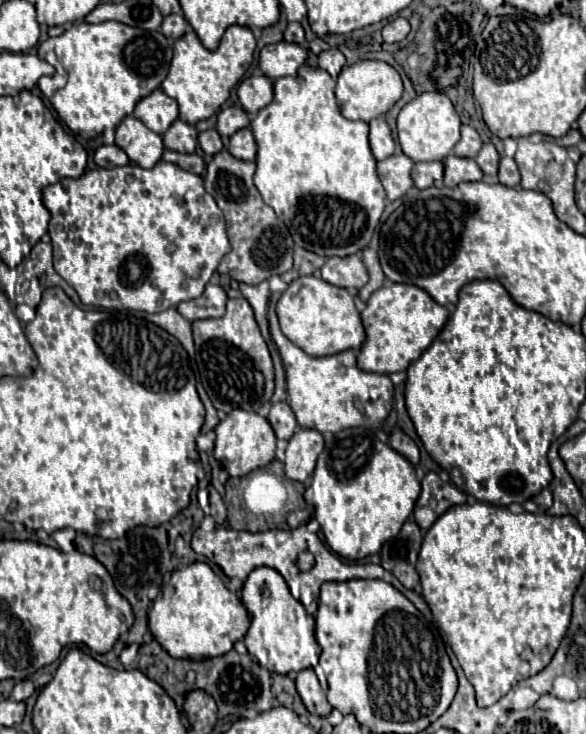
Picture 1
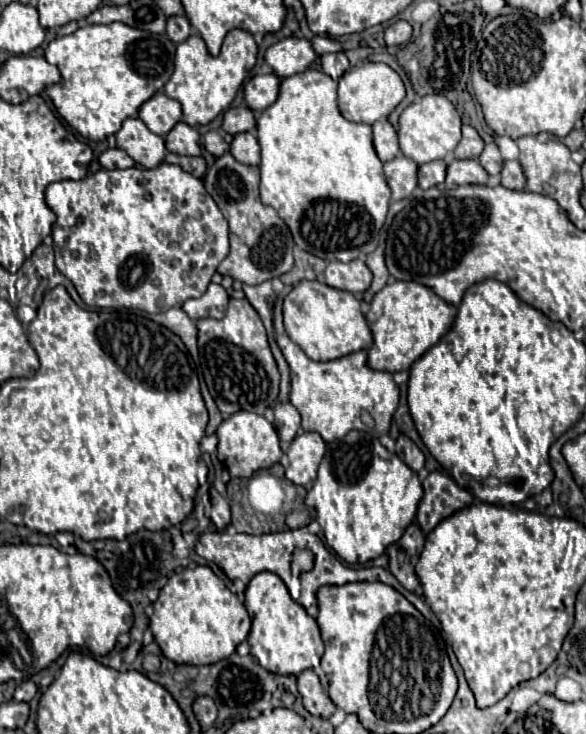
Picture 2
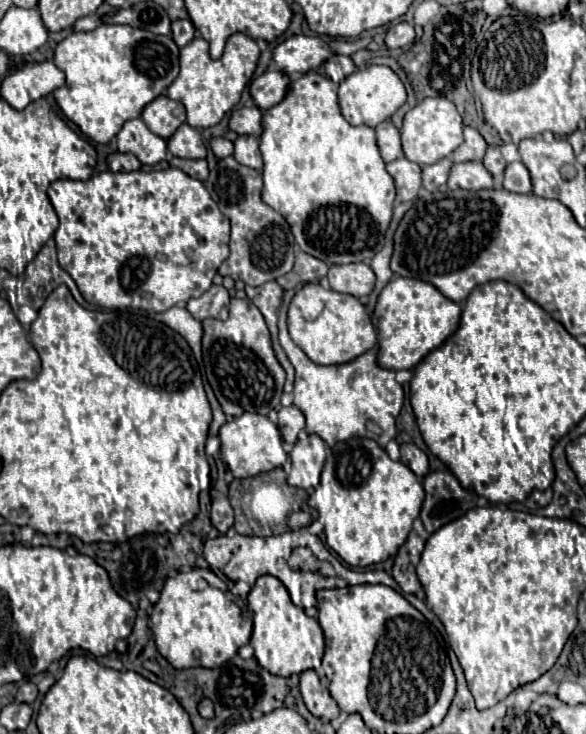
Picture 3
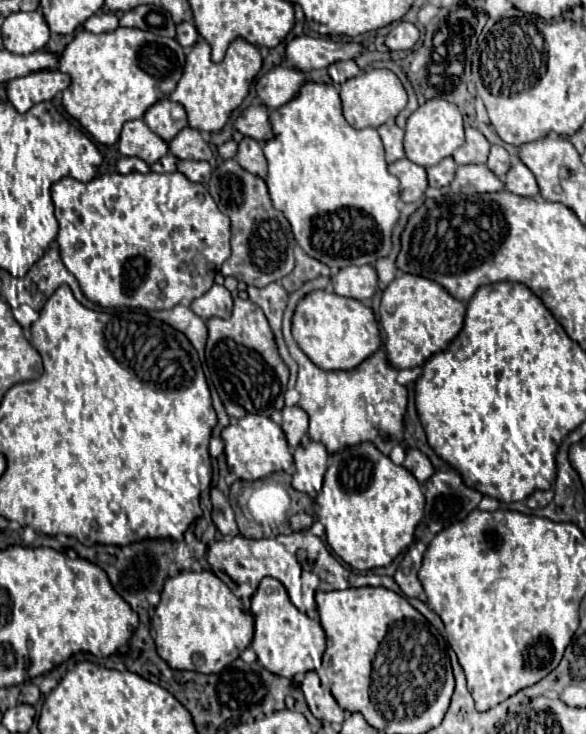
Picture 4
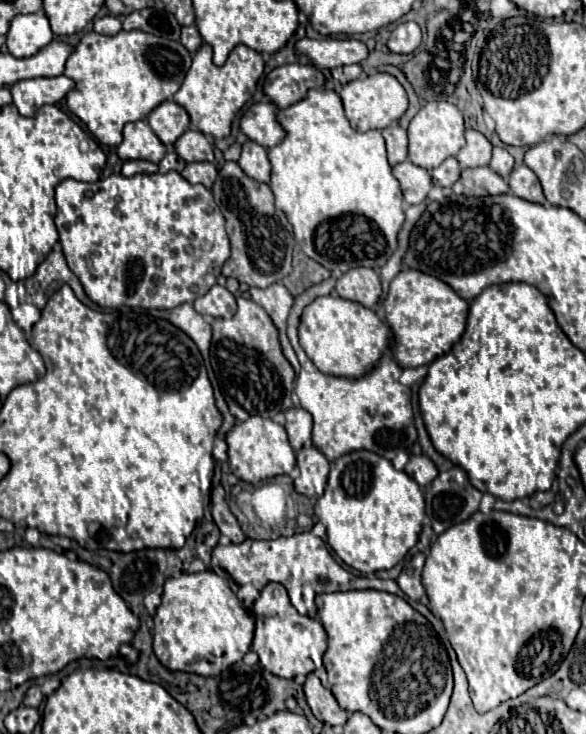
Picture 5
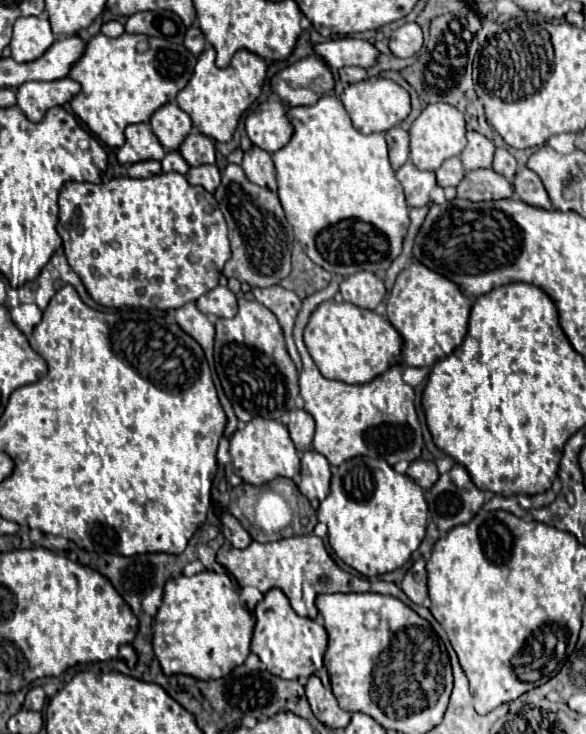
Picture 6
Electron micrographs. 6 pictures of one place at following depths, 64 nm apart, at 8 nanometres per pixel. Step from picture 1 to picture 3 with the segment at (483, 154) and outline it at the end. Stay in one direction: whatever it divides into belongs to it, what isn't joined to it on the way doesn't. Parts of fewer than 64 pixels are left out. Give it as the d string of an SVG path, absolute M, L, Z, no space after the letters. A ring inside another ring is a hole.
M496 144L488 146L488 152L486 152L482 164L484 164L486 170L488 170L492 176L496 176L496 178L498 178L500 174L504 174L504 170L506 170L506 160L504 160L504 156L502 156L502 152L500 152L500 146L496 146Z

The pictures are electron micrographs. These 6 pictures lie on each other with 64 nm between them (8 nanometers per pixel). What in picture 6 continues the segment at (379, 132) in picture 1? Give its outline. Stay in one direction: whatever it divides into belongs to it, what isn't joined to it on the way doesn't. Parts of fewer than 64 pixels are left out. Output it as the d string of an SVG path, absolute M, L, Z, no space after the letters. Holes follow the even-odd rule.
M400 126L388 130L386 134L386 142L388 142L388 152L390 152L390 164L394 170L398 170L400 166L404 166L410 158L410 146L408 146L408 132L402 130Z

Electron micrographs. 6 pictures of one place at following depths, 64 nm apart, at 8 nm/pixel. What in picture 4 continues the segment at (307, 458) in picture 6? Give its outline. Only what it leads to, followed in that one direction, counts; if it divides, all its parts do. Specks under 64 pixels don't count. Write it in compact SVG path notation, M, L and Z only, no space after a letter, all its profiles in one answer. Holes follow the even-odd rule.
M304 440L294 450L294 466L296 474L292 478L292 488L314 498L322 490L324 474L328 468L328 454L324 446L320 446L320 442Z

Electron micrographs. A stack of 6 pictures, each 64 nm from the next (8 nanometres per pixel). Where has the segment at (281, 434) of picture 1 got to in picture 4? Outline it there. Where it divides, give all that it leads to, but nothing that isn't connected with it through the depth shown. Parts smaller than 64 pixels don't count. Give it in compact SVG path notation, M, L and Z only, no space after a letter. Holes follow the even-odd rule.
M300 406L284 408L282 410L282 430L286 434L290 448L296 448L302 442L302 438L308 434L308 414L300 410Z

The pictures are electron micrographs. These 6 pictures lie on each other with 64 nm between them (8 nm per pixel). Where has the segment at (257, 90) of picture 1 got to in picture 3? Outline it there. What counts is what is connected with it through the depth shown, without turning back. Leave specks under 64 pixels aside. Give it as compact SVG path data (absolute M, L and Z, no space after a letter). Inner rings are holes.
M270 70L252 80L250 94L258 108L270 110L272 106L276 106L276 102L284 100L290 82L292 82L290 76L284 74L282 70Z

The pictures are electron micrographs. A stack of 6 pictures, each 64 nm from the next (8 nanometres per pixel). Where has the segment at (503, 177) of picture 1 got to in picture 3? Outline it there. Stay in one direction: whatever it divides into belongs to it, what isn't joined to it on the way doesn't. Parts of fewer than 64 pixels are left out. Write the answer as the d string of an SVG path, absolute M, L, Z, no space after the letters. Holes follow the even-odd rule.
M522 162L508 164L504 172L504 188L516 194L532 194L532 178Z

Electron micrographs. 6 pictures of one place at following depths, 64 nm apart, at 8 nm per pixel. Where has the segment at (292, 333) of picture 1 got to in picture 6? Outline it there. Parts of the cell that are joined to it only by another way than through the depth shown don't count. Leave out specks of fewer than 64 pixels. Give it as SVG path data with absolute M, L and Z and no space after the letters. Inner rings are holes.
M322 302L304 330L304 342L324 378L346 384L366 384L400 362L402 338L380 314L362 310L348 302Z

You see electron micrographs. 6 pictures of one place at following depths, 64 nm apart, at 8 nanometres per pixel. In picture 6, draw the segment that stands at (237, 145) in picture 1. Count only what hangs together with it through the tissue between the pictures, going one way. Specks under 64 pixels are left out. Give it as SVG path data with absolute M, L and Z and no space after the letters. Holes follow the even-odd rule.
M252 146L248 152L244 152L242 168L244 168L250 182L254 182L258 186L266 186L270 190L278 190L276 168L274 168L272 156L268 152Z

